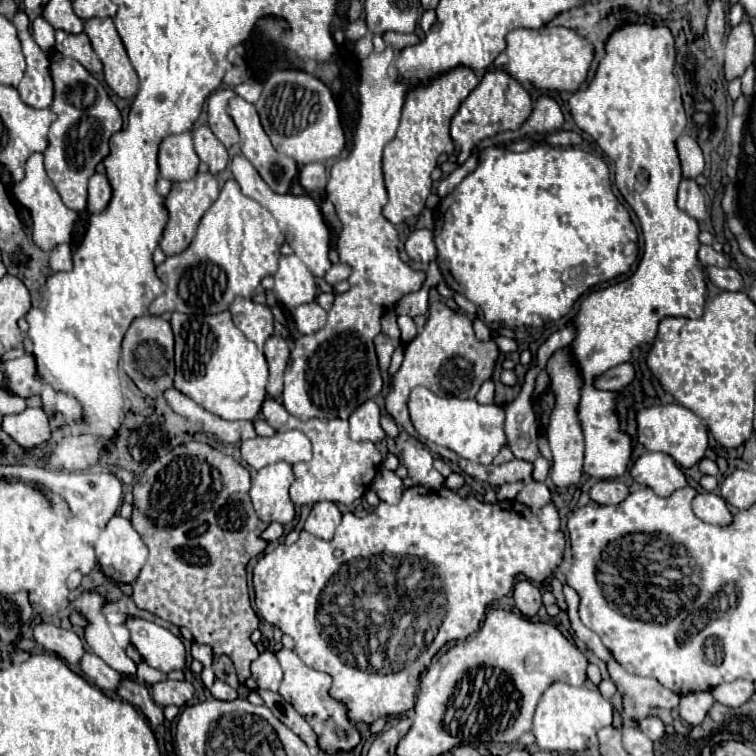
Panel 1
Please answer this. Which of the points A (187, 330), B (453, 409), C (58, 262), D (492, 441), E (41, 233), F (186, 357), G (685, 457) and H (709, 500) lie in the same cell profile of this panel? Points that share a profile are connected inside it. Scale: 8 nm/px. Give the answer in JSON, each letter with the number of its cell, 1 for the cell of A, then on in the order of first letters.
{"A":1,"B":2,"C":3,"D":2,"E":4,"F":1,"G":5,"H":6}

